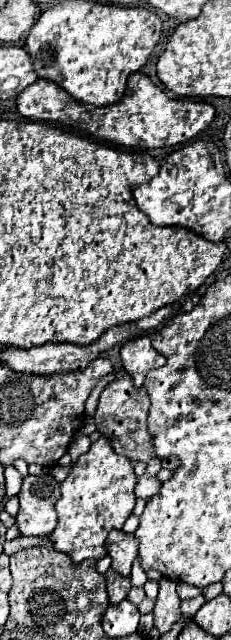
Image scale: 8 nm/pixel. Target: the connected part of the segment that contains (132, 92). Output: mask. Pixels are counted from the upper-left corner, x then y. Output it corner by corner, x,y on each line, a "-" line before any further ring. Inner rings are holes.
141,72
129,76
127,92
119,102
103,108
81,104
71,94
67,94
59,84
39,78
19,94
17,110
21,116
35,122
59,122
91,138
105,140
125,148
143,148
143,150
183,144
193,136
197,136
199,132
203,132
213,122
215,116
211,104
199,100
169,98
157,84
153,84

